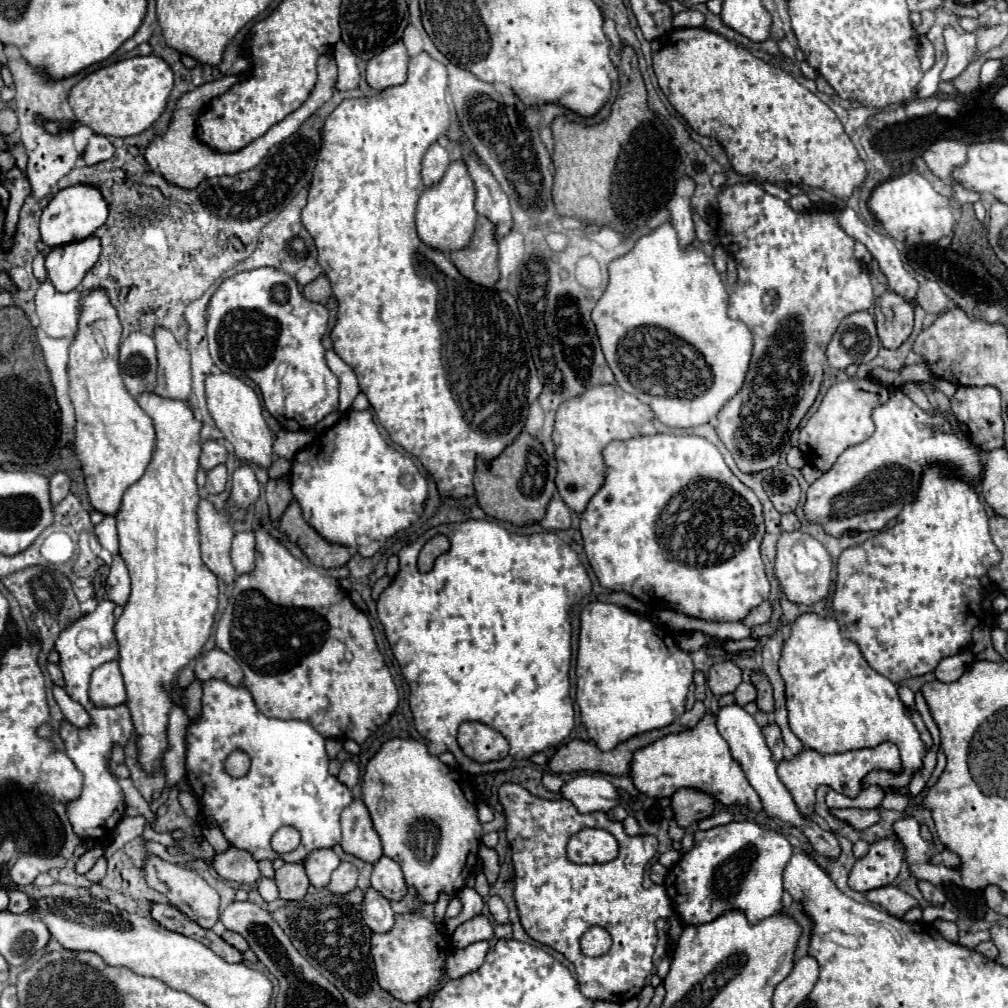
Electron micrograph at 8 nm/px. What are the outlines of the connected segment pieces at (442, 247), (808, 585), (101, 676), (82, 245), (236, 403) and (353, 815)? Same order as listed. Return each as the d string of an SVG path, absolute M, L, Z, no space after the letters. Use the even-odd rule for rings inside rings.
M452 161L442 181L426 189L418 201L416 229L418 229L418 237L422 239L422 243L446 255L452 251L464 249L472 241L472 233L476 225L474 195L476 195L474 183L466 171L464 161Z
M782 531L780 539L778 539L778 551L776 551L776 565L774 565L774 571L776 571L776 577L780 581L780 585L784 587L784 593L788 597L788 601L792 603L804 603L804 605L812 605L820 599L824 599L830 591L830 583L832 583L832 557L830 553L824 549L822 543L818 543L816 539L812 539L810 535L802 533L802 531ZM796 545L814 545L814 551L816 551L816 559L820 561L816 573L800 573L796 567L794 567L794 547Z
M118 659L100 665L92 673L90 699L98 707L114 707L126 701L126 689L124 689L124 679L120 673Z
M94 235L54 247L46 255L48 279L58 291L74 291L82 283L86 271L92 269L92 265L98 261L100 249L100 239Z
M212 373L206 377L204 387L206 387L208 411L216 421L216 427L224 433L224 439L232 443L236 457L240 461L250 461L260 467L270 467L274 439L262 417L262 405L256 391L234 373L216 373L216 375Z
M354 799L342 813L342 849L364 861L376 863L382 857L380 837L374 831L370 813L360 799Z

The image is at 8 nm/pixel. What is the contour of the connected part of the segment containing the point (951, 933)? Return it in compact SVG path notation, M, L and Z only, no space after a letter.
M936 921L934 927L940 931L940 935L942 935L946 941L952 941L952 943L958 941L958 927L956 927L956 923L950 923L950 921Z

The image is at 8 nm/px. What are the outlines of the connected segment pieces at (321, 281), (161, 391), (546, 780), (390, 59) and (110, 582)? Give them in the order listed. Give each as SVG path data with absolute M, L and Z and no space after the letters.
M322 273L318 275L312 283L308 283L304 287L304 297L310 299L310 301L316 301L316 303L322 303L328 307L330 311L330 325L336 323L336 311L338 311L338 301L334 299L332 295L332 289L330 289L330 283L328 283L328 277Z
M158 327L154 333L158 349L158 385L156 395L168 399L180 399L192 405L192 375L190 355L168 329Z
M544 773L542 783L544 783L544 787L546 787L548 791L554 791L554 793L558 793L560 787L564 785L564 781L562 781L558 775L552 775L552 773Z
M398 41L396 45L384 49L378 57L374 57L366 67L366 81L372 89L382 91L394 85L402 85L406 81L408 67L406 47Z
M120 555L112 557L110 575L106 579L106 595L116 605L126 605L130 597L130 577L128 577L128 569Z

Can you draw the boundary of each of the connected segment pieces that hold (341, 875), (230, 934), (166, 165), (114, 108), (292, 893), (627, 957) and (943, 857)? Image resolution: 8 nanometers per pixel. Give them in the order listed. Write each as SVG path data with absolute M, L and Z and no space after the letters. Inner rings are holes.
M340 863L332 873L328 889L332 893L348 893L356 887L356 879L358 879L358 867L354 863Z
M226 931L224 935L222 935L222 939L228 943L228 945L232 945L232 947L236 947L240 953L244 953L246 949L248 949L248 943L246 943L246 939L242 937L242 935L238 935L238 933L234 933L234 931Z
M320 55L317 61L317 74L318 79L316 85L310 94L309 98L300 106L300 109L296 109L294 113L290 113L286 119L282 119L280 123L272 125L268 129L266 135L258 137L256 141L248 143L244 149L236 151L236 153L220 153L218 149L212 149L210 145L202 143L198 137L196 137L196 121L200 117L200 113L204 111L206 103L210 103L214 97L220 97L224 95L232 85L236 85L238 81L242 81L246 77L246 73L236 73L236 75L226 75L226 77L220 77L216 81L210 81L210 83L204 83L200 85L198 89L186 93L180 97L180 101L176 103L176 111L174 111L174 117L172 117L172 123L168 127L168 133L166 135L160 135L156 137L148 149L146 149L146 161L150 165L152 171L160 173L166 177L166 181L170 181L172 185L178 185L178 187L184 187L184 189L194 189L198 187L198 183L202 179L208 179L208 177L218 177L218 175L236 175L236 173L242 173L242 171L248 171L252 167L256 167L264 157L266 153L280 141L284 141L286 137L290 137L310 115L314 115L334 93L334 85L336 85L336 77L338 77L338 67L336 67L336 61L334 61L334 55Z
M156 55L132 57L116 61L86 75L70 91L70 107L78 117L78 125L94 129L106 137L128 137L142 133L164 113L170 91L174 87L174 71Z
M286 863L284 867L276 869L276 885L280 889L280 897L286 901L300 901L308 889L308 875L302 865Z
M504 783L498 791L500 803L506 813L506 837L512 847L512 861L514 861L514 901L518 907L520 923L524 931L538 943L544 943L556 951L560 951L568 961L574 963L580 989L590 999L604 999L612 1003L624 1003L632 997L638 997L646 979L652 971L652 955L656 945L656 921L668 919L674 915L672 903L662 887L644 889L642 877L646 863L654 857L658 841L654 835L636 835L630 837L624 833L622 823L614 823L606 819L606 813L578 813L576 807L566 801L546 801L540 797L530 795L524 787L516 783ZM584 827L604 829L614 835L620 845L618 857L608 863L598 865L576 865L566 857L566 845L572 835L576 835ZM590 927L602 927L612 937L612 947L608 953L600 957L588 957L580 951L580 937Z
M944 849L942 853L936 853L936 855L930 859L930 863L934 863L934 865L948 865L948 867L956 867L956 865L960 863L960 857L958 857L956 853L952 853L952 851Z

